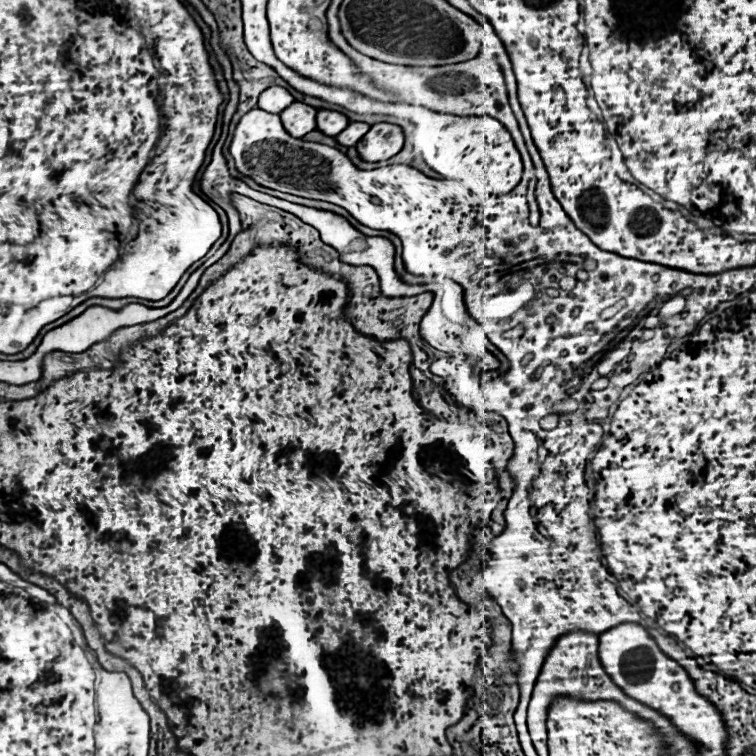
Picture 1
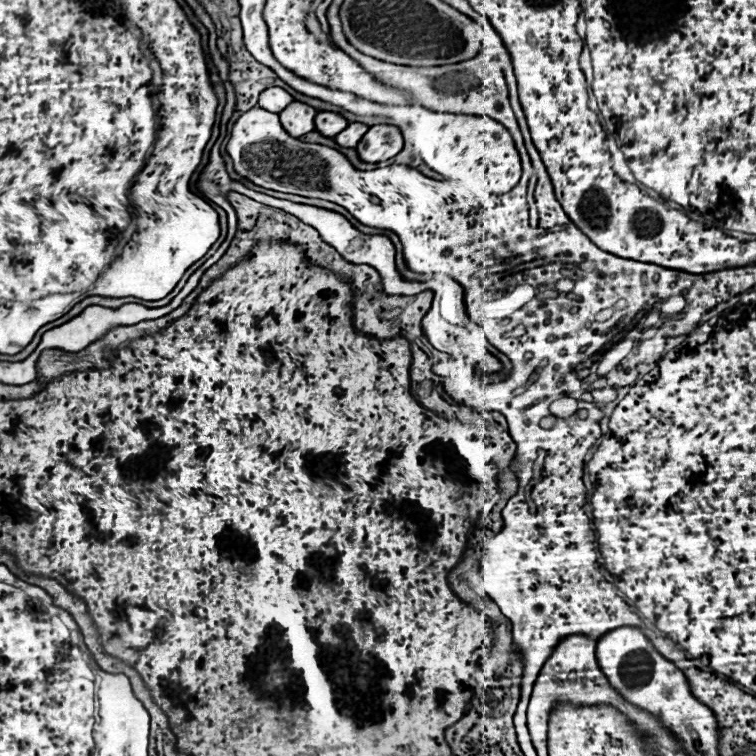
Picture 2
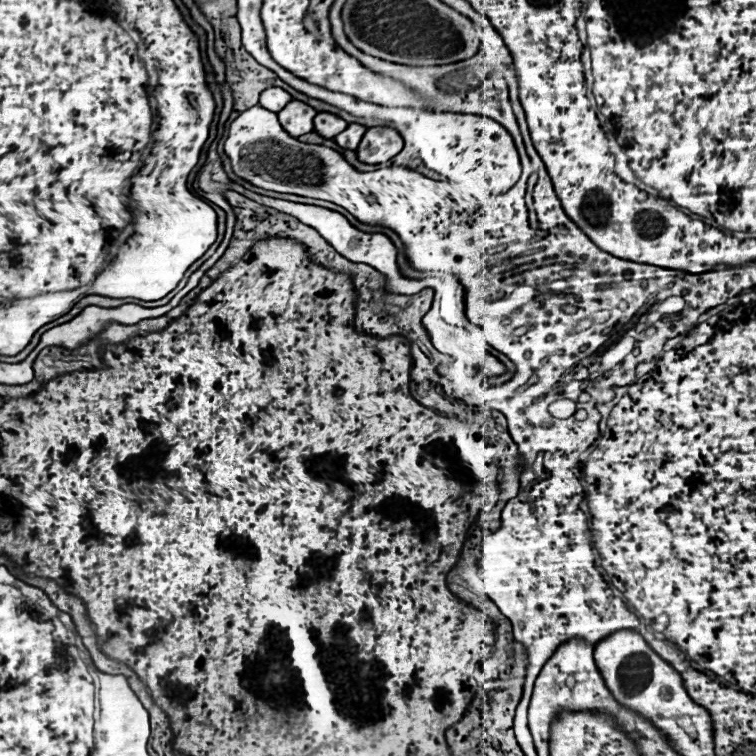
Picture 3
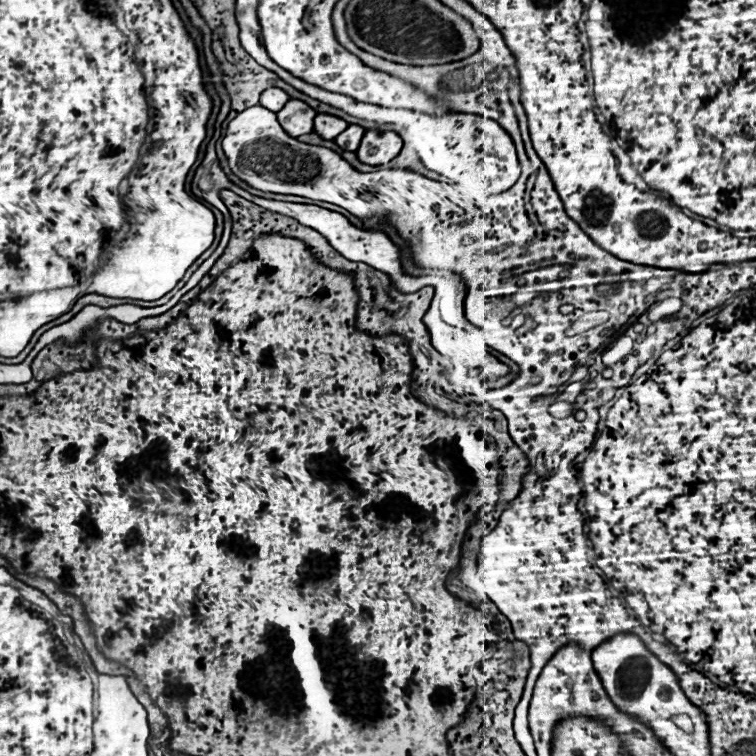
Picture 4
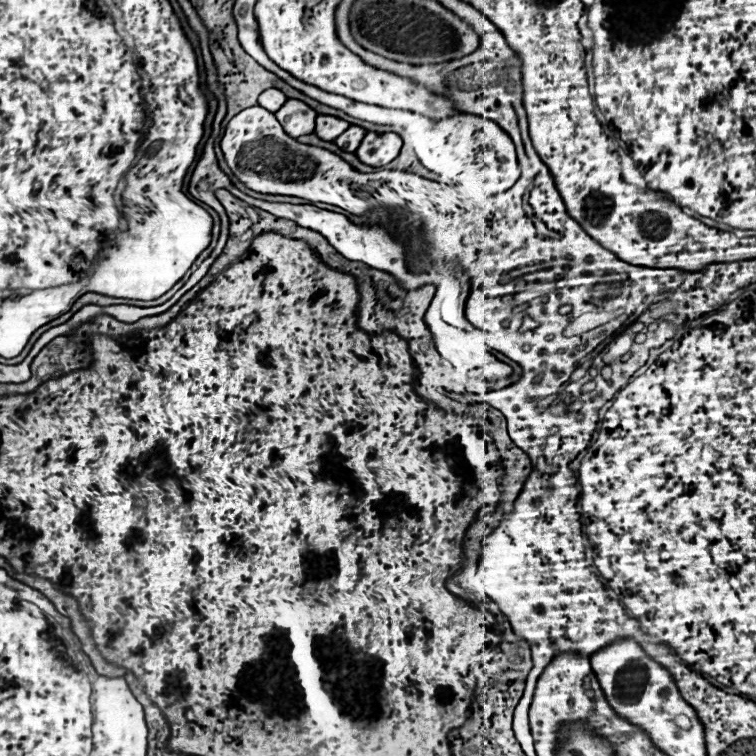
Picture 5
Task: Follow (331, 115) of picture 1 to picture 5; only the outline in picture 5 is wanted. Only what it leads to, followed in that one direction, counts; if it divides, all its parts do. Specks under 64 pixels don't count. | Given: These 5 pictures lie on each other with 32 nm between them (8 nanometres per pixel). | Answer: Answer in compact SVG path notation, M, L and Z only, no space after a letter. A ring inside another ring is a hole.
M318 114L316 116L316 134L322 138L322 140L336 140L350 124L346 120L340 120L336 116L326 116L326 114Z

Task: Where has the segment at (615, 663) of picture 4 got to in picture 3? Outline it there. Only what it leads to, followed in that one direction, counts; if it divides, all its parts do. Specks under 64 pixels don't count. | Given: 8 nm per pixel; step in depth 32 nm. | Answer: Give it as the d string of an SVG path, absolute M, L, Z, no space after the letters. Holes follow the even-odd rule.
M636 630L612 632L596 644L594 660L614 698L650 718L658 728L670 728L668 738L672 740L674 748L714 748L714 724L710 712L688 696L680 672L676 672L672 664L656 654L642 634ZM684 716L688 716L692 732L686 732L678 724L678 720Z

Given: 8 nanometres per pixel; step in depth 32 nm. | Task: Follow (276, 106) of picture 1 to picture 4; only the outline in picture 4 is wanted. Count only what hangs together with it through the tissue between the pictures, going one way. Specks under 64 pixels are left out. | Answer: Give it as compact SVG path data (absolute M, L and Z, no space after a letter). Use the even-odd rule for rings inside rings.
M268 88L266 92L262 92L260 96L260 106L268 108L270 112L278 112L284 108L284 104L290 100L290 96L286 92L282 92L280 88Z

